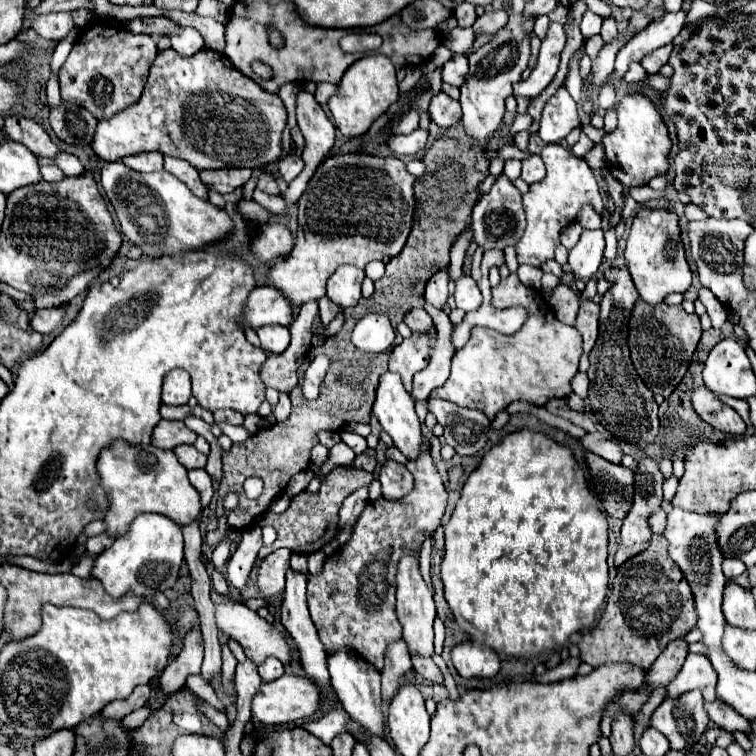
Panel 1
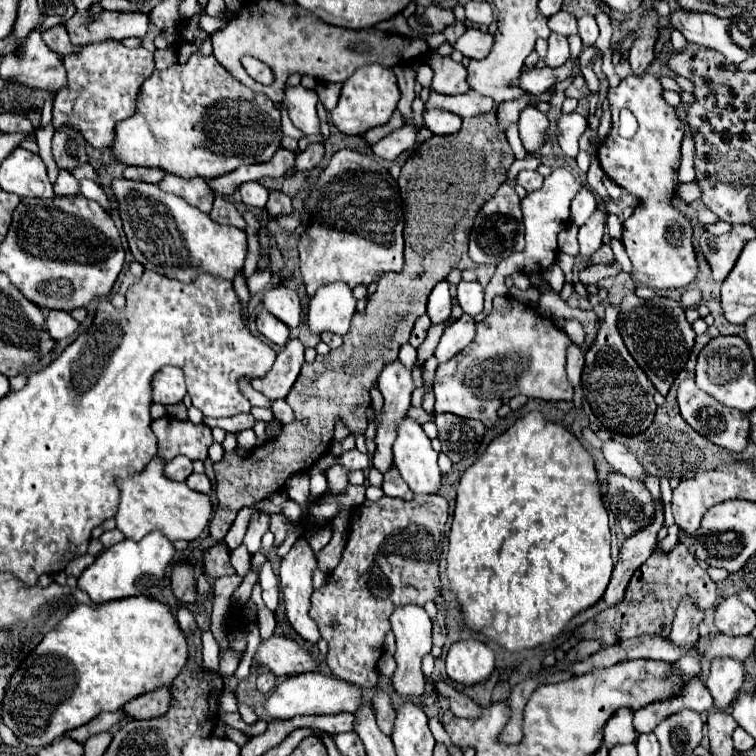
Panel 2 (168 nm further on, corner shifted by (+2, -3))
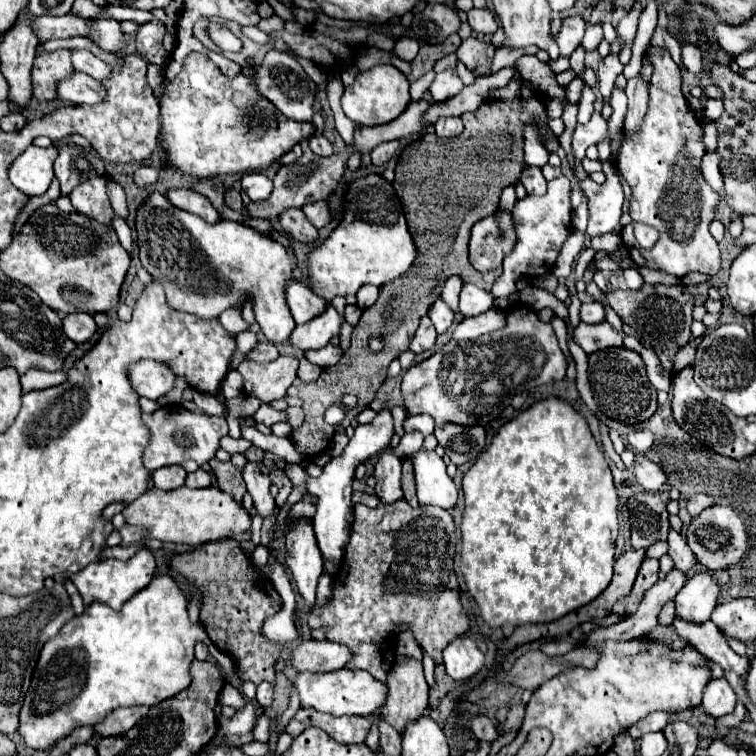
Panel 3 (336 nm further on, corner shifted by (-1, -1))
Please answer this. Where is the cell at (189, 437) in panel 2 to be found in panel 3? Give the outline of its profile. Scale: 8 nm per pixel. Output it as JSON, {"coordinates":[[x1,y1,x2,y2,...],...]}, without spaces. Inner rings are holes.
{"coordinates":[[164,405,158,407,154,413,142,413,144,425,150,429,150,443,144,451,144,467,154,473,160,467,166,465,178,465,186,459,194,459,198,465,208,463,216,451,218,451,218,441,220,437,228,435,228,425,226,419,214,417,208,413,202,413,200,409,188,411,182,405]]}

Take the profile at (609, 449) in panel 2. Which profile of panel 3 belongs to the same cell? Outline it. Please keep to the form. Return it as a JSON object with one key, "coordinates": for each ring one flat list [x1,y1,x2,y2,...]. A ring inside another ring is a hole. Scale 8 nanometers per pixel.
{"coordinates":[[636,457,634,475,636,475,638,483,640,483,646,491,654,491,654,493,656,493,656,491,660,491,660,489,664,487,664,483,666,483,664,471,662,471,656,463,648,461,646,457]]}

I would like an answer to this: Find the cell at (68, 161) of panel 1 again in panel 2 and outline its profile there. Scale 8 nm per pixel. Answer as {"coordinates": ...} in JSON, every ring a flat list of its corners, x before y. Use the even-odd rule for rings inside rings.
{"coordinates":[[81,179,81,181,79,181,79,185,81,185,81,195,85,195,87,199,97,201,103,209,109,209,109,207,111,207,111,205,109,205,107,195,103,193,103,189,101,189,95,181,91,181,91,179]]}

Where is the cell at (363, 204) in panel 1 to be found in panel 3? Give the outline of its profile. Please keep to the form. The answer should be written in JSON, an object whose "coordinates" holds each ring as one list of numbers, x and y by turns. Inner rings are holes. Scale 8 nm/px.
{"coordinates":[[366,175,350,183,344,201,344,219,330,237,310,253,312,289,322,299,356,293,362,285,384,285,404,275,414,261,414,243,402,205,382,175]]}

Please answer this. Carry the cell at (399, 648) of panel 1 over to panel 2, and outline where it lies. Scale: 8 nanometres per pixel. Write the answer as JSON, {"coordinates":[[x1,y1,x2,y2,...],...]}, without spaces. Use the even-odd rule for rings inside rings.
{"coordinates":[[377,687,371,705,373,705,373,709,375,709,375,717,377,717,379,729,381,729,385,735,391,735,391,727,393,727,393,721,395,721,395,707,393,707,393,703,391,703,391,695,389,695,385,689]]}

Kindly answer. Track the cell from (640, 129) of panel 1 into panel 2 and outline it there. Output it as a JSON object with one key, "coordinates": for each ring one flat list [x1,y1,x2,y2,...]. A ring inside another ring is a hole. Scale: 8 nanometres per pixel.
{"coordinates":[[631,75,625,77,617,87,609,89,607,101,613,113,613,127,597,149,603,171,621,188,641,199,641,205,623,223,621,237,633,265,631,279,659,291,687,287,697,275,697,259,691,245,691,223,671,205,671,197,677,189,675,171,679,167,683,123,675,115,675,109,665,103,661,91,663,87,655,75],[637,81,643,81,643,91,641,83],[621,109,629,109,639,121,639,129,631,139,623,139,617,133]]}

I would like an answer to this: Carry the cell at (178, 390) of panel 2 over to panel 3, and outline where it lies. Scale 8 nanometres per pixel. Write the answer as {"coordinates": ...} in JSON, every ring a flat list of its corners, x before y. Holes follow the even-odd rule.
{"coordinates":[[140,359,128,367,128,377,140,397,158,399,174,387,174,373,160,361]]}

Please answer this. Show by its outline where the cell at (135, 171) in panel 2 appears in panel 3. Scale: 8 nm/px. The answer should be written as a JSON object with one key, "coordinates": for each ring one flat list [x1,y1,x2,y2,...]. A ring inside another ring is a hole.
{"coordinates":[[140,165,138,171,134,173,134,183,138,187,148,187,148,185,154,185,160,177,160,169,156,167,148,167,148,165]]}

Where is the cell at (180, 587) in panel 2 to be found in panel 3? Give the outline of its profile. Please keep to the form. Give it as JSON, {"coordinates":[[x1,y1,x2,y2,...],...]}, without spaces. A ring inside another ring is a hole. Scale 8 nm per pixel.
{"coordinates":[[226,539,218,543,198,545,188,553,178,553,172,559,172,569,186,577,190,593,200,589,202,609,200,623,204,625,210,641,224,651,238,669,238,679,260,685,262,681,276,683,274,663,282,655,284,643,270,641,262,635,262,625,268,617,282,609,282,599,276,593,272,581,258,571,250,555,242,549,238,539]]}

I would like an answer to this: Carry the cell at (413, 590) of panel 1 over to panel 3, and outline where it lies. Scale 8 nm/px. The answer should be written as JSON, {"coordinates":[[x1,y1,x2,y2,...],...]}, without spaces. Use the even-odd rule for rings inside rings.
{"coordinates":[[406,657,404,663,394,665,386,683,390,693,380,709,380,719,394,725,398,733,404,733,406,725,418,721,428,707,428,685,424,681,422,663]]}

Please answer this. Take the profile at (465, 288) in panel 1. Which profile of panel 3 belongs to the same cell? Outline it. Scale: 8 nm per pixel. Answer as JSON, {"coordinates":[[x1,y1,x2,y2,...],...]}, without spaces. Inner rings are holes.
{"coordinates":[[464,285,460,293,460,311,464,317,476,317,494,305,494,295,476,285]]}

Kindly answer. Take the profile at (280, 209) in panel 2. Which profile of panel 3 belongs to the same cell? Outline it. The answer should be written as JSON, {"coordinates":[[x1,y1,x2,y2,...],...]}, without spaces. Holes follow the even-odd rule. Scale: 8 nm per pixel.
{"coordinates":[[286,209,280,217,280,227,300,243,314,243,318,239,318,229,306,219,300,209]]}

